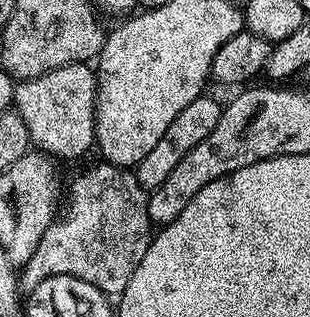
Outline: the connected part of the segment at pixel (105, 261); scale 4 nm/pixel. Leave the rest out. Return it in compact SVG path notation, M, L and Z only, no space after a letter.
M106 161L98 162L80 177L79 184L75 187L75 201L71 205L75 223L52 222L45 229L37 249L33 249L33 257L29 257L29 261L23 264L21 283L24 288L41 285L41 281L54 275L72 275L93 285L108 297L118 297L123 294L125 285L129 285L133 269L141 265L141 257L145 257L145 249L149 249L153 238L153 224L147 208L148 192L137 181L134 170L115 167Z

